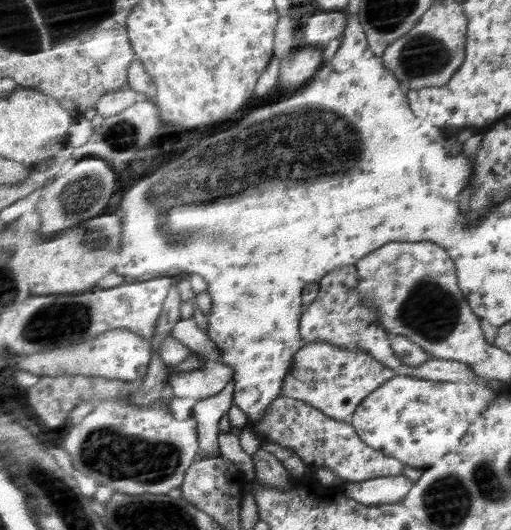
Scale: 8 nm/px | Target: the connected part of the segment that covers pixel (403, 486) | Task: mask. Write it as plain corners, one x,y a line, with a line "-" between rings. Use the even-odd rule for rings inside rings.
396,473
349,485
345,493
347,496
353,495
359,503
365,505
390,504
400,502
414,485
413,480
403,473

